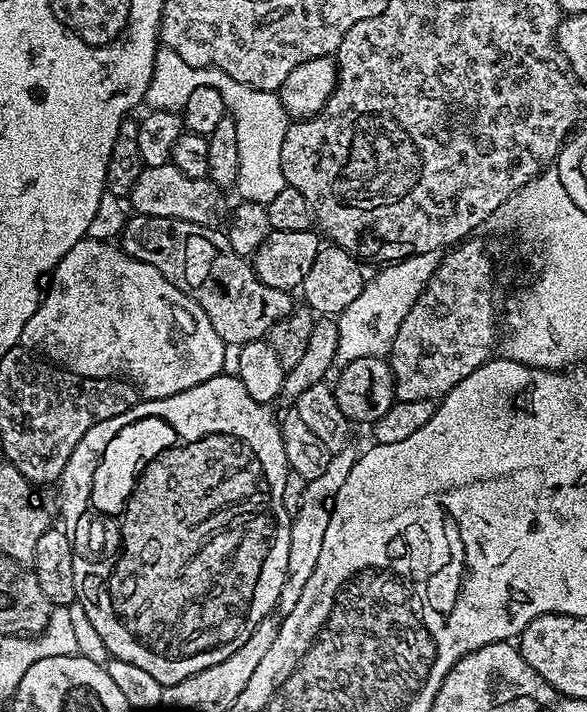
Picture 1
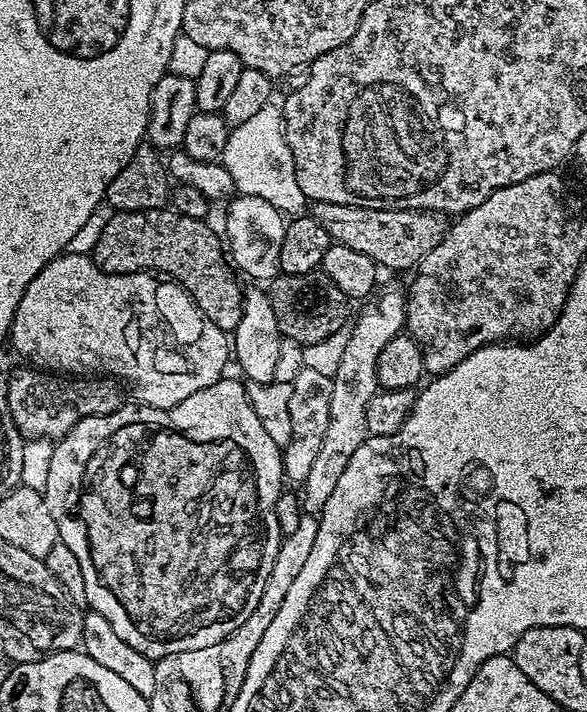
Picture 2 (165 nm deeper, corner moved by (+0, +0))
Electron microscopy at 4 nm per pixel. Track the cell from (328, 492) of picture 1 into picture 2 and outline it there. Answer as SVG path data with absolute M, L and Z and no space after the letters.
M382 292L368 302L373 304L363 305L365 308L361 310L356 325L354 320L351 325L352 332L347 333L348 341L342 350L338 370L331 376L330 422L326 422L326 435L322 438L322 447L318 449L314 466L310 466L310 474L306 474L306 482L302 485L303 507L312 514L319 513L326 506L326 502L330 502L330 494L334 494L334 486L338 486L338 478L342 478L342 470L346 470L354 450L358 450L358 446L362 446L362 442L368 439L366 405L378 390L378 356L386 344L401 335L406 328L408 305L405 293Z

